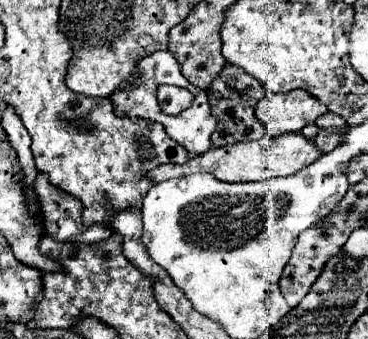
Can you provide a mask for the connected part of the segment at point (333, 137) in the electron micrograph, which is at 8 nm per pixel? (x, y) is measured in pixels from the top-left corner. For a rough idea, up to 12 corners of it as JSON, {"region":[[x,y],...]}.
{"region":[[320,129],[314,141],[322,153],[341,143],[335,129]]}

